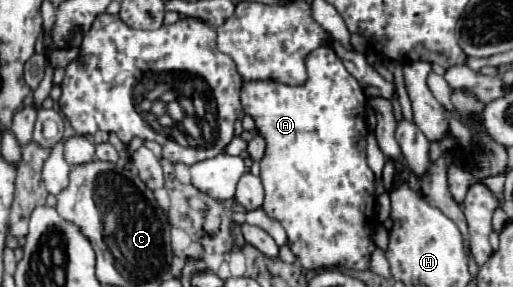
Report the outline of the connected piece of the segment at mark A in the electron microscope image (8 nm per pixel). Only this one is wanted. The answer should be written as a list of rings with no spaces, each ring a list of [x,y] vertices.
[[[321,46],[305,56],[305,66],[307,66],[307,82],[301,86],[287,86],[275,80],[247,80],[243,82],[241,88],[241,104],[243,112],[255,120],[257,132],[265,138],[267,150],[261,160],[261,182],[265,188],[265,204],[263,210],[267,212],[269,218],[281,222],[289,236],[289,248],[293,254],[299,258],[299,264],[303,268],[323,268],[323,266],[335,266],[335,268],[351,268],[351,270],[367,270],[369,268],[369,242],[373,234],[373,220],[375,220],[375,178],[373,172],[369,170],[365,162],[365,138],[369,134],[369,129],[365,121],[365,104],[367,96],[363,94],[359,82],[347,72],[339,56],[335,56],[335,50]]]

